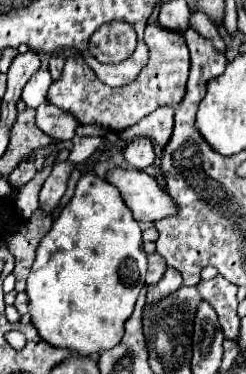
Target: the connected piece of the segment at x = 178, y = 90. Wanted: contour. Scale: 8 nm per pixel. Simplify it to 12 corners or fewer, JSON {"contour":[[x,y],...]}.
{"contour":[[148,24],[134,82],[104,86],[66,60],[50,104],[80,124],[122,132],[184,98],[184,36]]}

